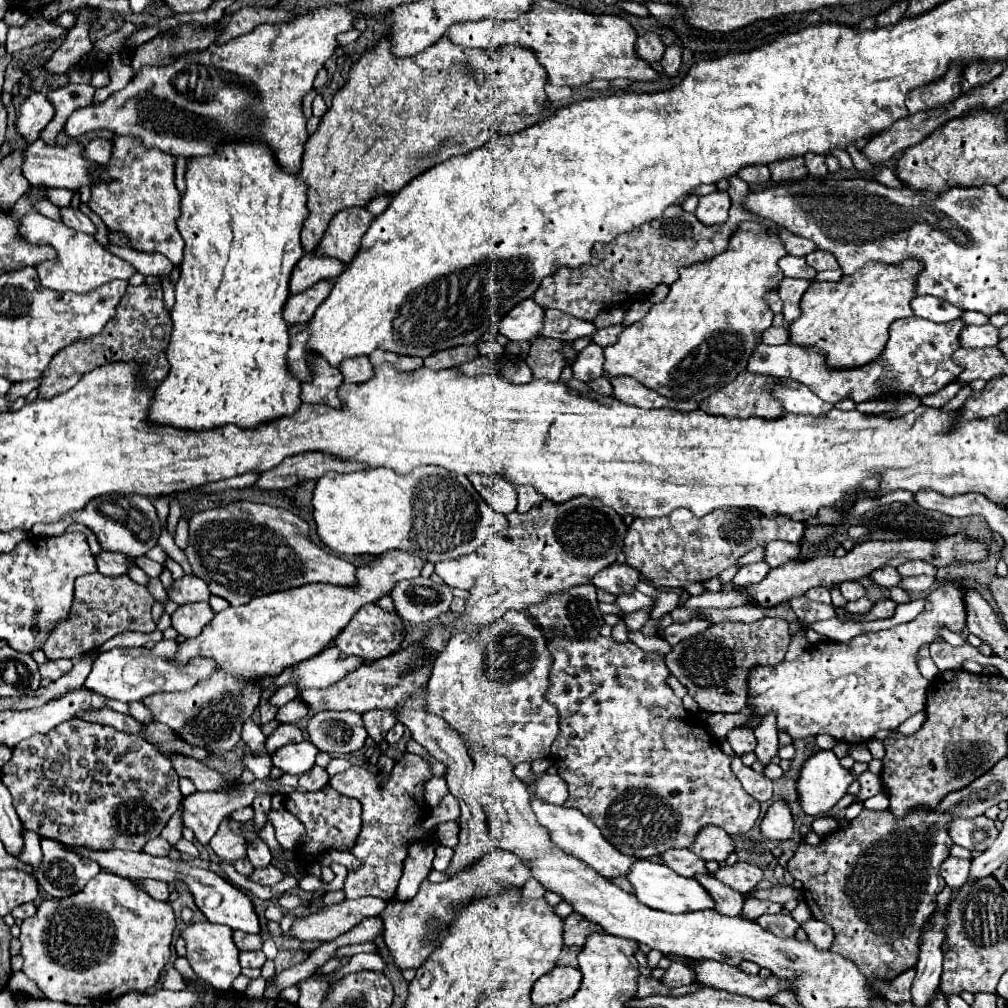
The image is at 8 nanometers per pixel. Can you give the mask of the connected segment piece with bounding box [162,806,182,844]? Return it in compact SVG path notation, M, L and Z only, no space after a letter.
M178 806L178 812L168 820L168 826L162 830L162 836L164 836L170 844L176 844L176 842L178 842L178 838L182 836L182 822L180 822L180 814L182 814L182 810L180 810L180 806Z

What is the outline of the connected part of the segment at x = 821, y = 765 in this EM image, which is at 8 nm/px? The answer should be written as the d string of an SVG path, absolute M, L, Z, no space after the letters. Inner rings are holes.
M832 750L814 754L800 772L798 794L800 806L806 814L818 816L830 810L854 782L852 770L840 766L838 756Z

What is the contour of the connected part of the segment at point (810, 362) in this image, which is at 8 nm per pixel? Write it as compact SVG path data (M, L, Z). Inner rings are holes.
M916 316L896 320L890 326L890 340L884 352L872 364L856 370L828 370L824 366L824 354L816 348L800 348L792 344L758 344L752 358L748 360L748 372L768 374L774 378L794 378L830 404L836 404L842 398L862 402L870 398L888 398L900 394L916 394L922 398L926 394L938 392L960 374L962 368L952 362L952 352L960 348L958 334L962 328L964 324L960 320L948 324L936 324Z

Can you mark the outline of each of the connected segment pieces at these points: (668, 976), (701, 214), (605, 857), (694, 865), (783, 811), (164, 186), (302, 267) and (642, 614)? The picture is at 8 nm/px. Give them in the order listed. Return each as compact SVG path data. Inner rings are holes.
M686 960L672 962L672 966L666 970L662 982L672 988L682 986L682 984L692 984L692 982L696 982L696 970L694 970L692 962L686 962Z
M712 192L700 198L700 204L694 214L698 216L700 222L712 226L712 224L722 224L724 220L728 220L728 210L730 210L728 192Z
M520 764L520 780L524 780L524 778L530 778L530 784L528 784L530 806L534 810L538 822L550 832L550 838L552 838L552 842L556 842L556 846L560 846L566 854L572 854L572 856L580 858L584 864L594 868L604 878L626 876L626 872L628 872L628 868L630 868L630 864L634 860L632 856L624 856L612 844L608 844L606 838L600 834L600 830L592 824L592 820L586 818L584 814L580 814L580 810L572 810L572 808L566 808L566 806L558 806L558 804L550 804L550 802L540 800L534 794L534 788L536 788L536 782L538 782L540 774L534 774L530 764Z
M672 848L672 850L666 850L662 856L662 864L666 864L668 868L672 868L676 874L680 876L694 876L694 874L706 874L706 866L704 866L704 860L698 858L696 854L692 854L690 850L680 850L680 848Z
M784 798L772 802L760 824L762 840L786 840L792 836L792 830L794 830L794 818L788 802Z
M114 136L112 142L112 160L104 166L112 182L94 184L88 206L110 230L128 234L134 250L160 252L174 266L180 266L184 240L176 226L176 218L180 216L180 194L174 186L174 156L154 148L148 150L134 138Z
M304 254L292 272L290 294L300 294L302 290L308 290L308 286L314 286L320 280L338 278L344 268L346 264L342 264L340 260Z
M640 610L640 612L624 616L624 624L628 626L630 632L640 632L646 620L648 620L648 610Z

